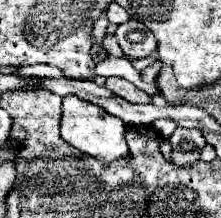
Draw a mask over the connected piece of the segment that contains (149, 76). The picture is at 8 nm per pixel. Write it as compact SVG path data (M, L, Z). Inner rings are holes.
M155 60L155 64L151 64L151 66L147 66L145 70L141 70L143 82L155 82L155 80L157 80L157 74L159 74L159 70L161 70L161 66L163 66L163 62L161 62L161 60Z

